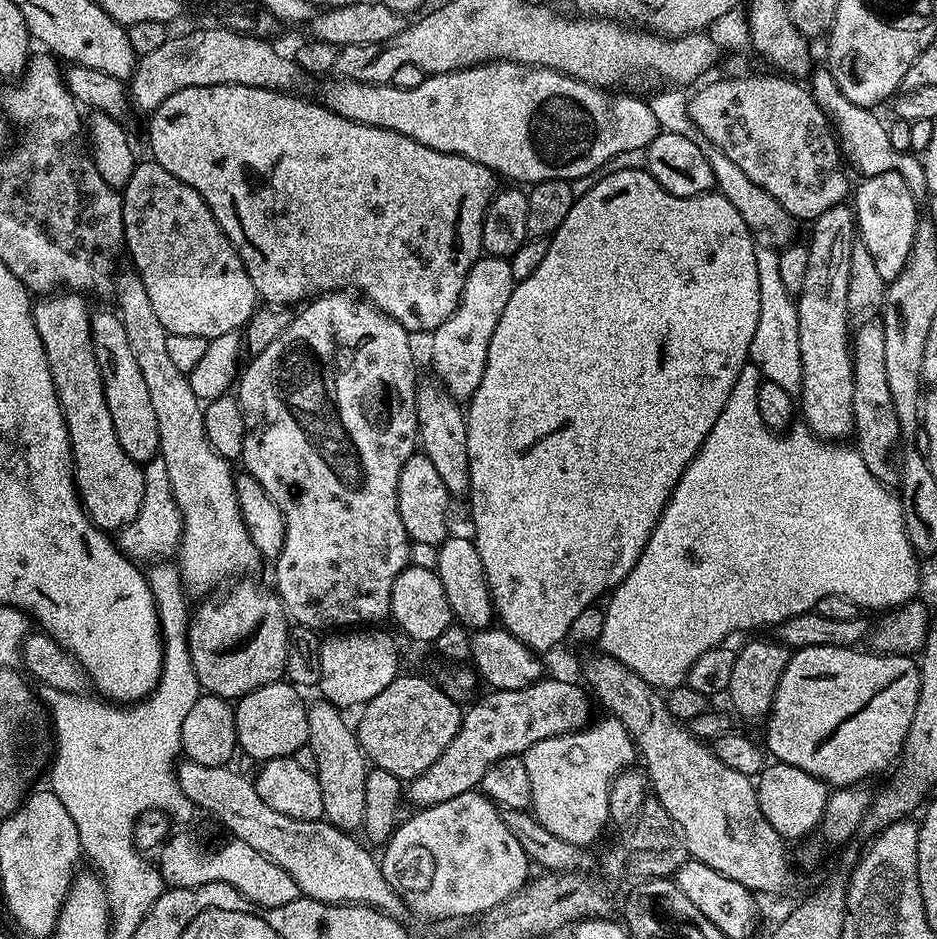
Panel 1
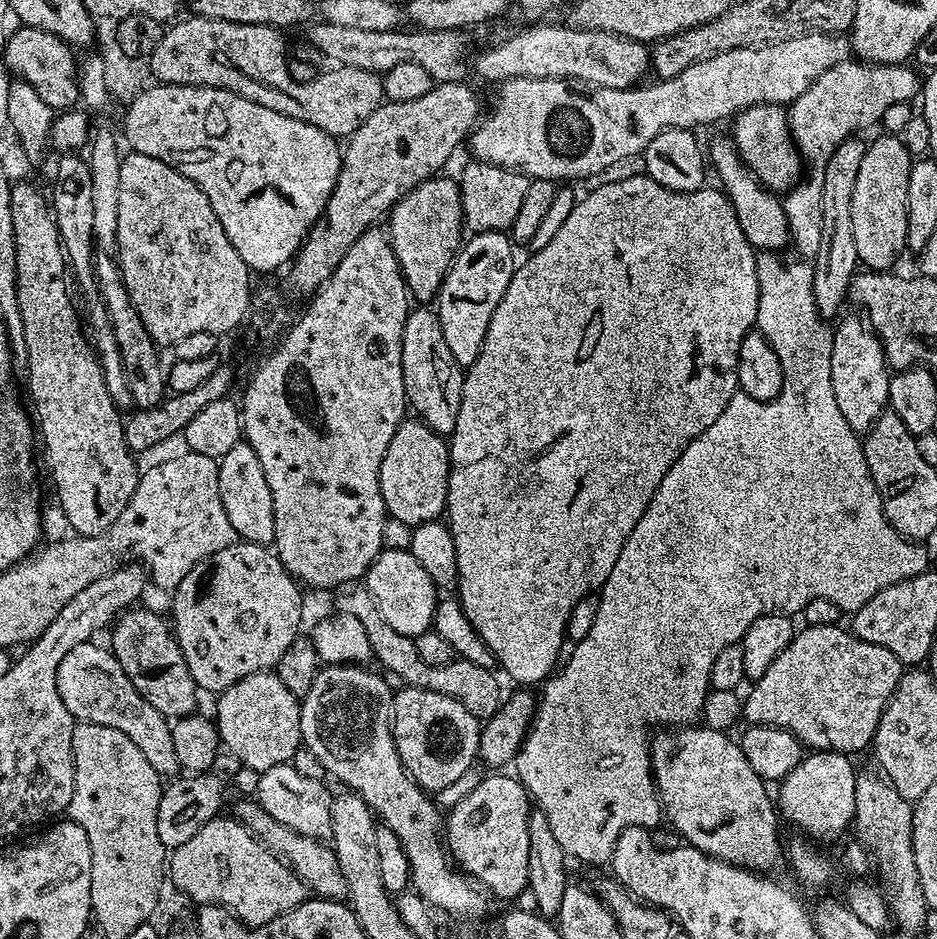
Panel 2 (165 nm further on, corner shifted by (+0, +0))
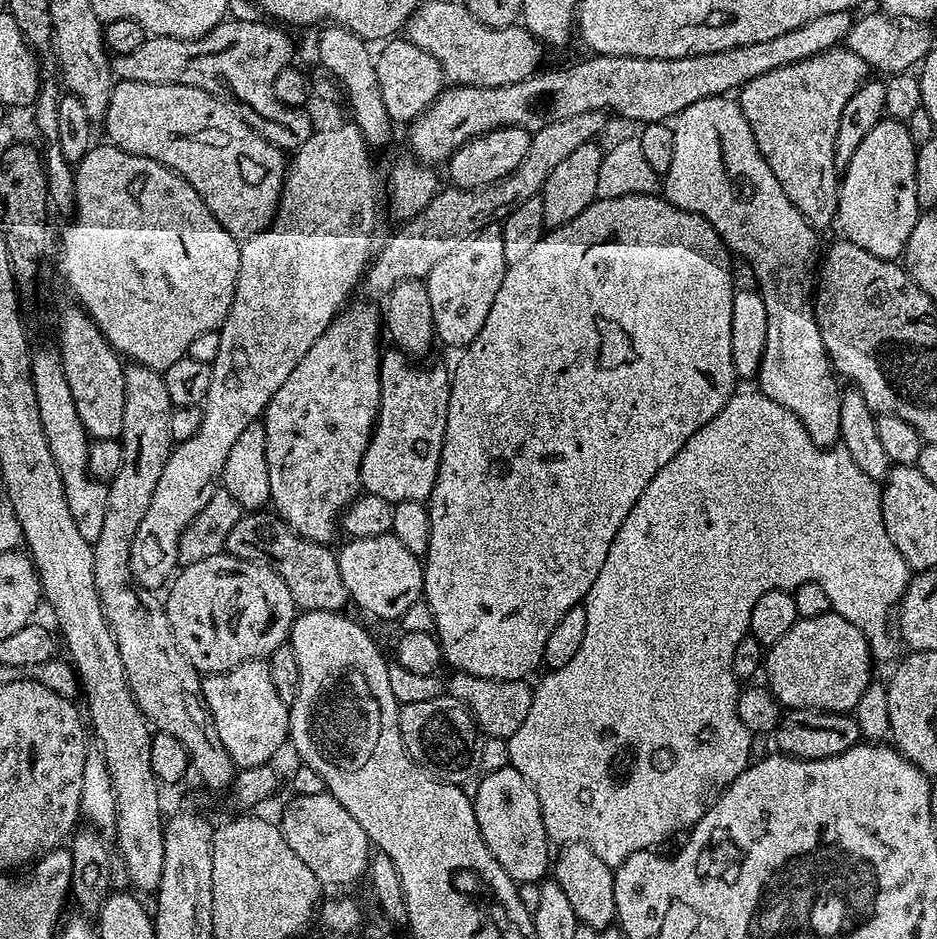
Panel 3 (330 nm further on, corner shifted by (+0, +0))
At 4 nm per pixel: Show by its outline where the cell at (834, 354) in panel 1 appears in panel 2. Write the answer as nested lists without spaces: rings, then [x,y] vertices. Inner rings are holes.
[[[849,138],[840,143],[830,154],[830,162],[824,167],[822,178],[822,247],[818,250],[812,264],[814,270],[814,306],[818,314],[825,318],[841,315],[840,307],[848,295],[848,287],[858,271],[858,246],[854,246],[854,185],[858,182],[858,170],[862,167],[862,158],[866,158],[868,144],[865,141]]]

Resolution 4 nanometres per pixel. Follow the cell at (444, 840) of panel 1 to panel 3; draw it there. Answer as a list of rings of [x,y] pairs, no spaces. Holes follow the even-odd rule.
[[[503,767],[496,768],[489,776],[482,777],[480,785],[477,786],[476,792],[474,791],[478,826],[490,854],[494,854],[494,858],[498,858],[498,862],[504,867],[506,874],[510,874],[510,878],[514,881],[534,884],[543,881],[546,876],[544,871],[547,868],[549,871],[550,868],[550,852],[548,856],[550,841],[546,834],[546,826],[542,822],[542,810],[538,802],[538,794],[534,794],[530,782],[526,782],[526,778],[522,778],[522,774],[518,774],[516,768]]]

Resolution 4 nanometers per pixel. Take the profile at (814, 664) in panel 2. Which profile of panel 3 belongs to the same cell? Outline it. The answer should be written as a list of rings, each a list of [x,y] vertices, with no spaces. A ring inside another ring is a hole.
[[[836,612],[818,614],[818,618],[797,619],[796,624],[778,642],[774,642],[766,652],[766,672],[768,668],[767,687],[772,689],[776,700],[785,709],[813,708],[819,712],[847,712],[855,709],[858,698],[866,690],[868,684],[873,683],[872,664],[874,657],[868,640],[854,626],[854,622],[846,622]]]

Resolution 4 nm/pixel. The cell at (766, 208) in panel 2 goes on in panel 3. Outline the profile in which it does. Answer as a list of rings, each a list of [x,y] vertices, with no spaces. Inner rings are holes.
[[[727,95],[711,96],[694,102],[694,106],[686,106],[686,110],[682,110],[680,115],[675,117],[672,133],[674,134],[674,159],[670,162],[670,170],[663,173],[662,176],[662,195],[664,199],[669,200],[671,204],[678,206],[682,210],[706,218],[706,222],[710,222],[710,226],[714,226],[716,233],[723,238],[724,245],[728,247],[729,253],[745,260],[752,267],[752,273],[756,279],[756,288],[760,293],[762,302],[766,302],[766,348],[762,350],[762,362],[758,373],[758,381],[760,380],[758,391],[766,398],[778,402],[778,406],[786,406],[786,410],[790,410],[800,419],[802,426],[806,426],[810,438],[815,440],[820,447],[833,447],[840,439],[840,393],[842,388],[841,385],[836,385],[836,380],[838,381],[837,373],[834,371],[832,363],[828,361],[826,346],[822,346],[822,334],[818,334],[818,322],[816,321],[816,309],[814,307],[814,277],[818,272],[818,252],[816,256],[817,229],[813,228],[808,223],[808,219],[796,209],[794,202],[790,202],[790,198],[786,198],[782,186],[778,186],[778,178],[774,178],[774,170],[770,170],[770,166],[766,166],[766,158],[762,158],[762,150],[758,150],[758,142],[754,142],[750,122],[746,122],[740,105],[735,99],[729,98]]]

